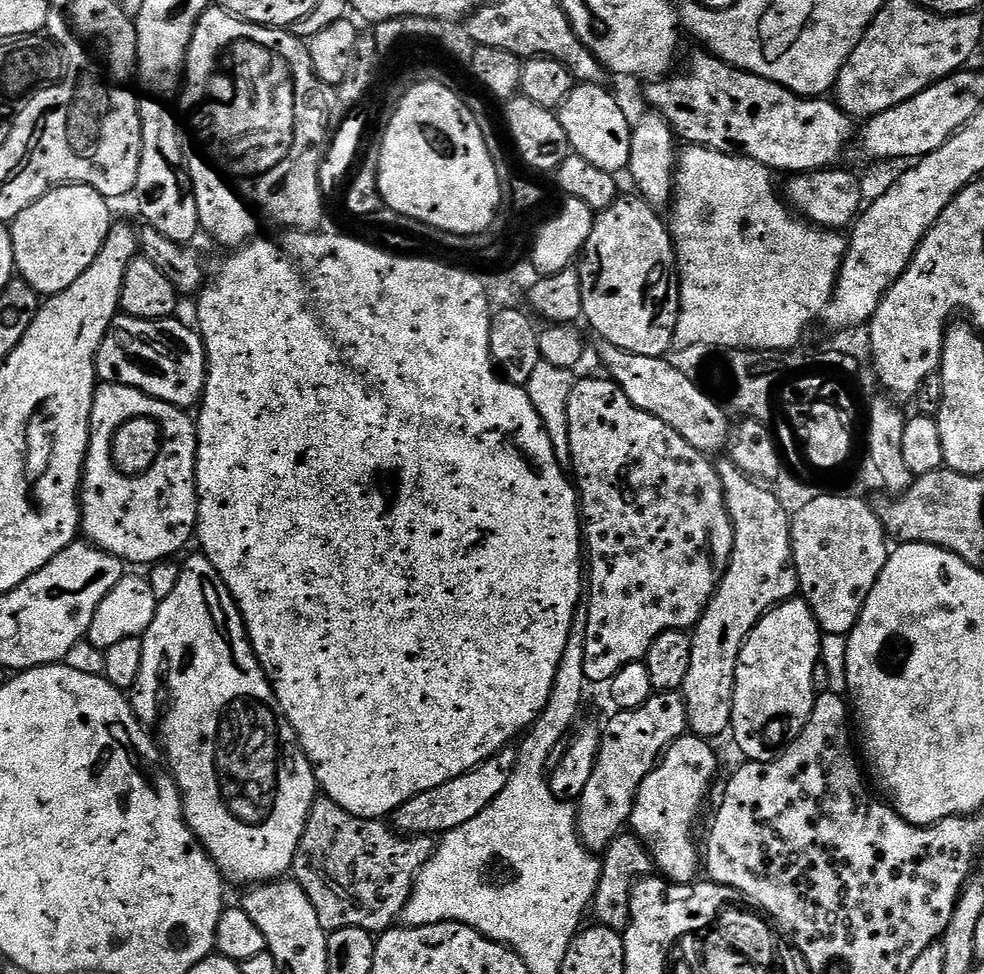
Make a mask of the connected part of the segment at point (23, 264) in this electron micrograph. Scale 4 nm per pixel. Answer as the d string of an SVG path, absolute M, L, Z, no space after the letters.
M62 184L49 188L22 214L10 221L15 271L41 297L56 296L94 262L112 228L109 201L89 184Z

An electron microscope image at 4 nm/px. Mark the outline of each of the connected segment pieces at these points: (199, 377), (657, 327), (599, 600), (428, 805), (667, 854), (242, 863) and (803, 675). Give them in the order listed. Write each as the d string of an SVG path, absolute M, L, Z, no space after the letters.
M118 314L112 319L98 350L96 351L96 379L106 384L125 384L145 392L147 396L158 398L175 408L185 410L199 405L200 397L204 394L204 378L206 375L206 357L204 341L195 327L187 328L177 318L167 320L143 320L137 316Z
M621 195L592 221L590 238L578 257L583 319L588 320L589 326L605 344L613 344L634 354L663 357L664 347L674 340L678 311L675 303L668 304L668 291L674 288L676 249L669 225L665 221L663 224L656 213L659 211L639 195L633 195Z
M610 378L604 380L577 379L576 385L570 390L566 418L568 419L568 441L570 442L571 475L574 477L574 487L580 498L580 515L583 520L582 544L586 549L586 638L584 639L584 669L586 681L589 685L600 684L612 679L618 670L626 664L643 661L644 655L650 650L650 642L658 638L666 630L695 629L702 618L706 606L711 602L716 587L720 584L720 577L728 560L732 556L734 546L734 526L726 506L726 498L722 490L720 473L715 463L711 464L709 457L700 452L686 438L682 438L666 422L654 418L654 414L646 414L646 410L638 410L622 394L622 390Z
M509 746L497 752L480 764L471 768L466 774L454 778L450 782L442 782L442 786L434 786L434 790L420 792L410 798L402 806L398 806L390 817L390 824L397 833L410 836L439 837L441 834L462 826L462 822L470 822L490 804L506 786L512 768L516 764L517 749Z
M685 734L678 737L664 749L664 755L660 757L656 767L650 774L646 774L642 786L636 791L630 821L631 831L644 843L659 875L676 886L691 885L697 879L696 871L699 868L701 871L702 868L702 856L701 853L700 856L696 853L696 840L692 837L692 831L696 828L700 807L703 806L704 799L716 780L716 752L712 747L713 745L702 736Z
M203 554L195 555L190 557L188 561L183 561L178 586L174 586L174 590L170 590L168 597L157 603L154 618L140 640L142 660L137 672L136 682L130 689L130 708L138 719L152 724L156 720L156 711L160 708L160 691L163 688L168 691L168 709L165 710L164 721L160 724L160 740L164 743L164 756L168 759L168 768L172 771L177 786L185 792L185 796L182 796L182 803L184 805L184 820L188 824L188 829L200 841L204 851L215 862L221 877L229 885L255 886L279 880L289 875L294 862L294 854L298 850L298 842L304 833L312 804L318 799L318 785L316 776L312 772L312 766L307 759L299 758L300 760L295 760L290 753L284 752L283 746L280 745L280 724L282 728L282 720L274 707L270 678L265 674L263 666L260 665L254 654L252 643L248 641L248 632L244 628L244 620L240 617L235 602L228 595L228 589L220 583L220 578L212 568L212 563Z
M802 598L783 600L781 604L775 604L745 638L736 667L730 725L730 736L736 739L745 761L766 764L776 759L793 740L798 738L798 734L802 734L818 695L812 685L812 679L816 665L822 660L820 639L822 633L818 622L810 606Z

